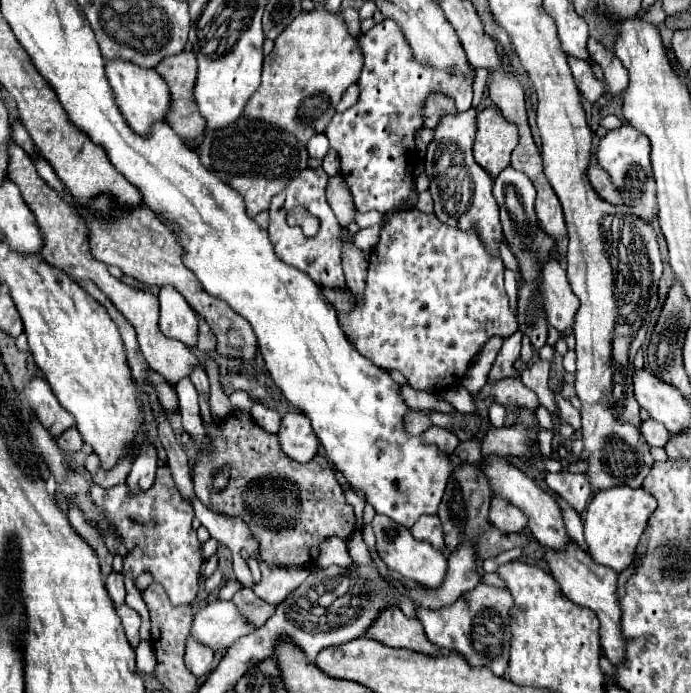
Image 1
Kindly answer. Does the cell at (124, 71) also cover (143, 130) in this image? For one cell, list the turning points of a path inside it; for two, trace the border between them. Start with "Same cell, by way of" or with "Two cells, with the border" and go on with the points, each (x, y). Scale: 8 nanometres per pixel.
Same cell, by way of (134, 102), (139, 119)

